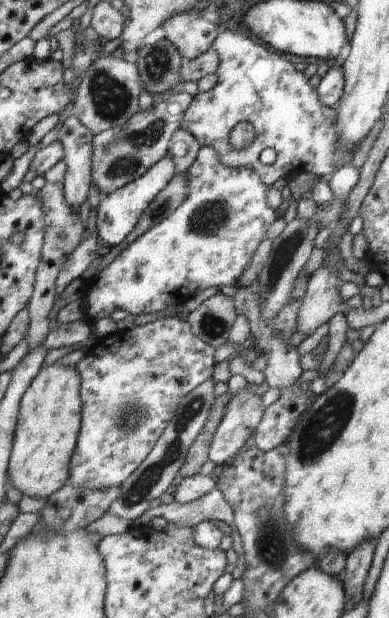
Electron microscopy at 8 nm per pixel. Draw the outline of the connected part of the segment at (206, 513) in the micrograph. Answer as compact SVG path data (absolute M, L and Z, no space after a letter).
M217 487L211 489L207 495L189 503L177 503L177 501L167 505L159 503L155 509L147 509L141 517L137 517L135 527L149 525L149 521L155 517L163 517L167 523L185 525L185 527L197 527L203 521L211 521L211 523L221 521L227 523L231 529L235 525L233 511Z

